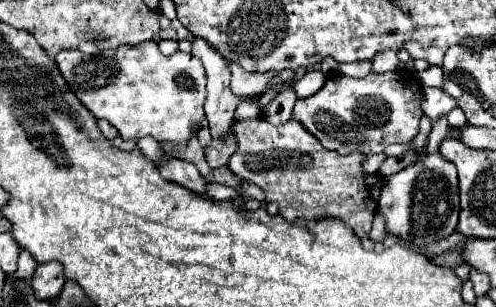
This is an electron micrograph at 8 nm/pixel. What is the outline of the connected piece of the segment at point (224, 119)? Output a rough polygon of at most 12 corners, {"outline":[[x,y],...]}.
{"outline":[[192,40],[208,76],[204,104],[212,138],[230,132],[240,98],[230,90],[228,60]]}

